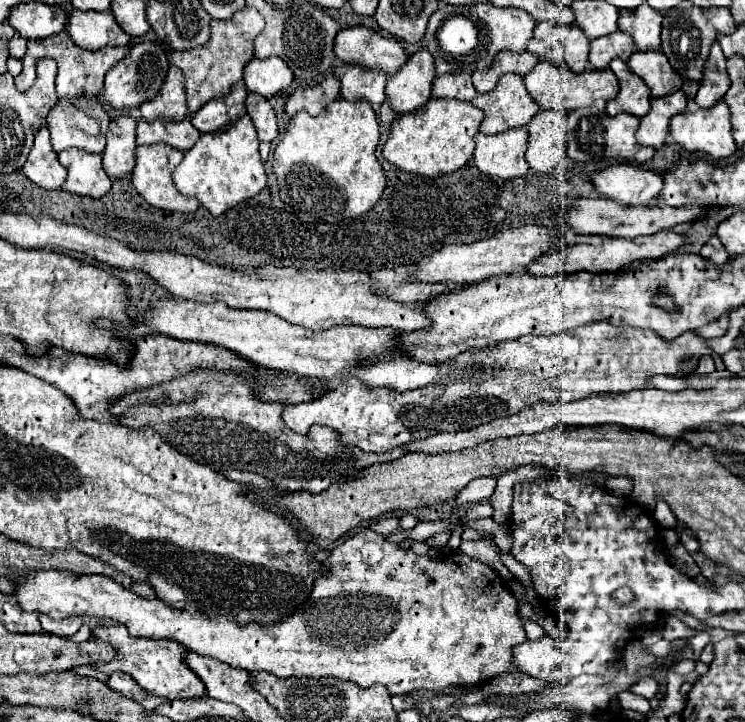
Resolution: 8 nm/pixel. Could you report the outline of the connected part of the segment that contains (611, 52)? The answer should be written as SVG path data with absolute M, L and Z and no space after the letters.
M608 34L606 38L598 38L598 42L590 42L590 66L594 70L604 70L614 58L628 62L630 54L634 52L634 44L626 34Z

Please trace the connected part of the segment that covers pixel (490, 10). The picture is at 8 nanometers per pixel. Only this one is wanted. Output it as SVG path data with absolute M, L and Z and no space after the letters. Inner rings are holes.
M486 2L486 4L470 4L470 6L440 4L440 8L430 16L424 42L426 42L428 52L434 56L436 74L438 76L440 74L450 74L450 72L470 72L472 74L476 70L484 70L486 66L490 66L494 62L494 56L500 50L524 52L526 46L528 46L528 40L532 36L534 26L536 26L536 22L530 18L530 14L526 14L524 10L518 10L518 8L496 8L490 2ZM456 14L462 14L462 16L472 18L476 22L476 26L478 26L478 46L470 54L466 54L466 56L448 56L448 54L444 54L440 50L438 40L436 40L436 34L434 34L438 30L438 26L442 26L442 16L456 16Z

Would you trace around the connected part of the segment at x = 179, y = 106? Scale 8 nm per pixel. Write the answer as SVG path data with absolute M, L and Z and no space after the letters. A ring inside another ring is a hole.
M170 66L168 78L162 84L162 90L158 92L156 98L150 102L144 102L140 106L142 118L146 122L154 122L158 118L170 120L170 122L180 122L188 116L186 108L186 94L184 94L184 76L182 70L176 66Z

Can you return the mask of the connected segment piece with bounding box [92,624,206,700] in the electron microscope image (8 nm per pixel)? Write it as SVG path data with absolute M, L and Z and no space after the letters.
M122 624L116 626L98 626L92 630L92 638L100 640L100 642L108 642L114 650L116 656L110 662L98 662L92 664L92 668L112 674L114 670L122 670L126 674L132 674L132 678L146 688L150 694L174 700L174 698L198 698L204 694L204 684L202 680L182 662L182 656L186 652L186 648L174 640L162 638L162 640L154 640L154 638L136 638L128 634L128 628Z

